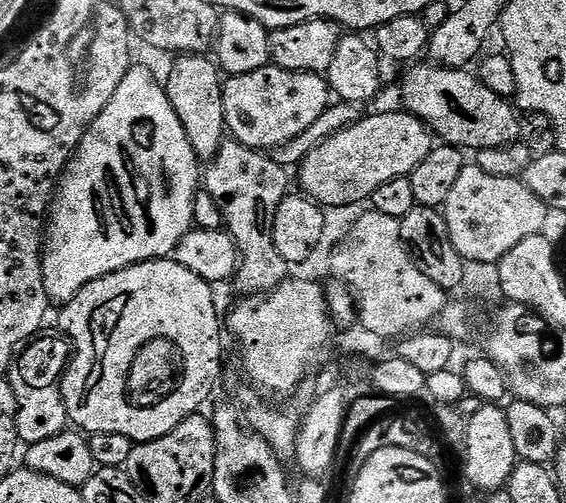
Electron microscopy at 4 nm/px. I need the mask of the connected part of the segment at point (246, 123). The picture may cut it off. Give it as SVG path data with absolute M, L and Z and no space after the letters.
M269 64L254 72L231 75L224 82L222 108L227 133L251 150L271 152L294 140L294 136L302 136L329 105L328 79L319 74L290 72Z

